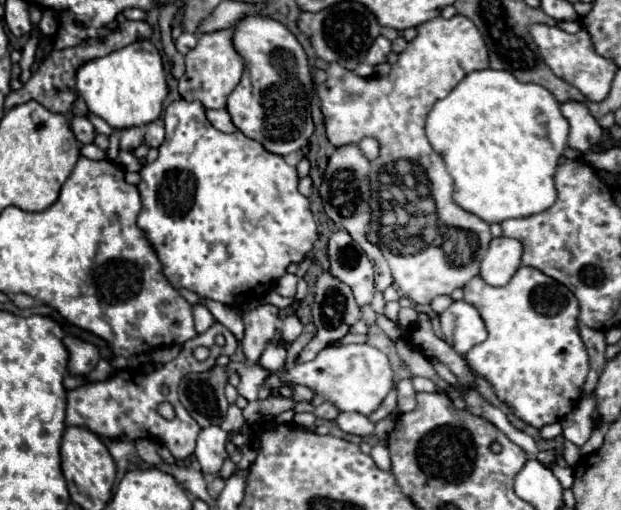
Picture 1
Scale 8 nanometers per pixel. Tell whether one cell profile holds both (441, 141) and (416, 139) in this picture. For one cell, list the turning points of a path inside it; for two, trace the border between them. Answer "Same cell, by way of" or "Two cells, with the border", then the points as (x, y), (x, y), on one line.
Two cells, with the border (453, 195), (453, 178), (450, 176), (442, 156), (432, 148), (426, 136), (425, 123), (434, 104), (448, 96), (454, 88)

